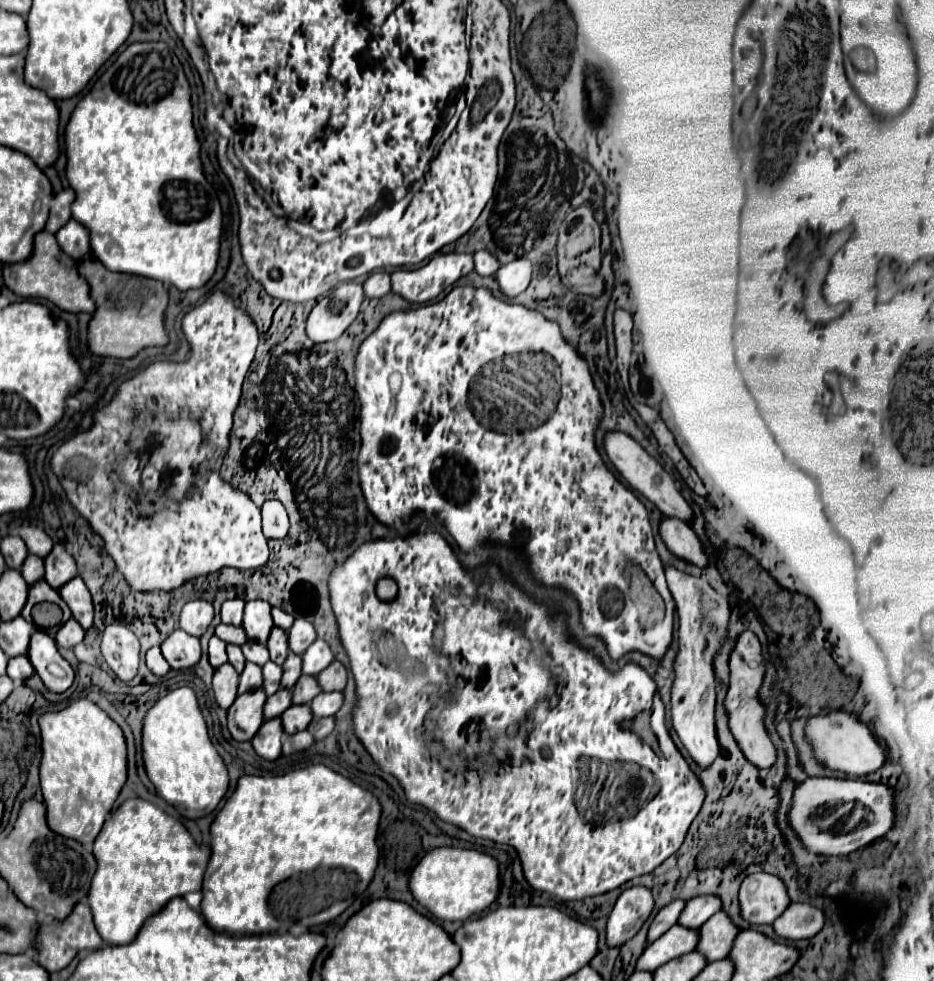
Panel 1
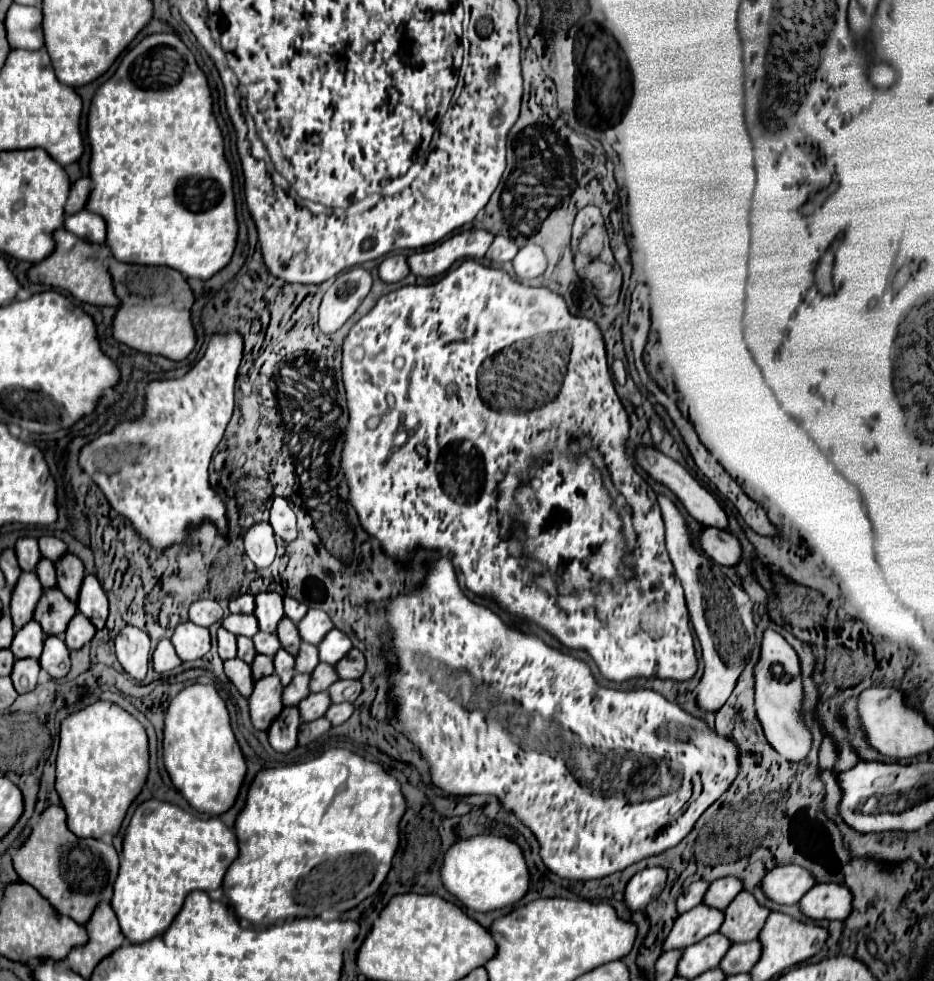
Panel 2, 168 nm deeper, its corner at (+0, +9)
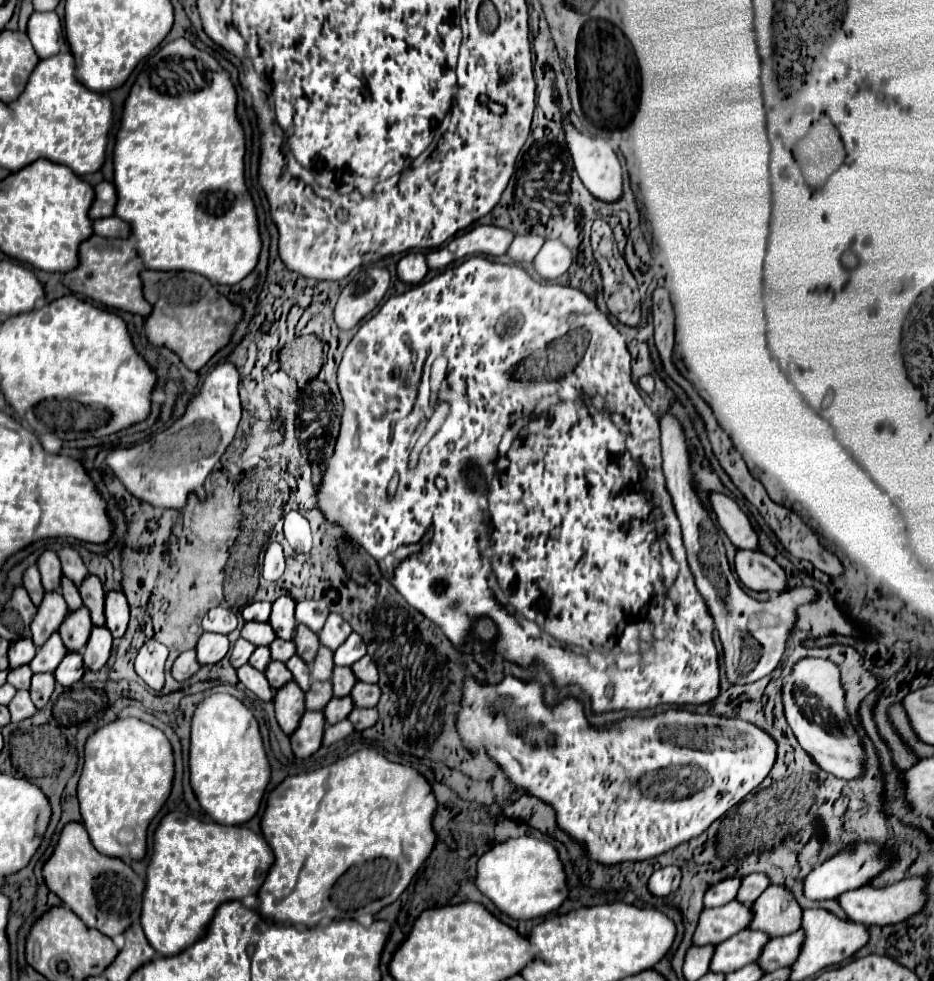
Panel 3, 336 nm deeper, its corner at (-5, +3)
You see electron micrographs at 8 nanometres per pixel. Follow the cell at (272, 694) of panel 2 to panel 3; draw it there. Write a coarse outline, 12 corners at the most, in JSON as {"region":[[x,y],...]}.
{"region":[[296,681],[276,691],[276,719],[288,735],[306,711]]}

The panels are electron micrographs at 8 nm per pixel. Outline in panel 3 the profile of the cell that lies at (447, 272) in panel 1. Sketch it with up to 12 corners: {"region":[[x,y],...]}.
{"region":[[478,225],[426,255],[444,269],[468,255],[504,255],[514,233]]}

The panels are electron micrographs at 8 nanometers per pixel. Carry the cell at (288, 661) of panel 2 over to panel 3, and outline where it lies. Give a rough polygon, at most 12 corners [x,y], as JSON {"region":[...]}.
{"region":[[294,655],[288,669],[302,691],[310,689],[310,669]]}

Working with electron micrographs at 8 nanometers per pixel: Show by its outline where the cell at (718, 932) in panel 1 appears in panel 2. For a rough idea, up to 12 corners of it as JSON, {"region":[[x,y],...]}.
{"region":[[741,891],[723,911],[719,933],[731,943],[753,941],[769,909]]}

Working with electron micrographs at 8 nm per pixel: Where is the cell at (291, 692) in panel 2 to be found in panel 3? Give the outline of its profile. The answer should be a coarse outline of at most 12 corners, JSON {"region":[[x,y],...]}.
{"region":[[314,681],[306,709],[322,711],[334,697],[330,681]]}

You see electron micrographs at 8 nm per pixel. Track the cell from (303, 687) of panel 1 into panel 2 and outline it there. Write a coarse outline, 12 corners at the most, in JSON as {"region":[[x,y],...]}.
{"region":[[319,663],[309,679],[309,691],[327,691],[339,677],[335,667]]}

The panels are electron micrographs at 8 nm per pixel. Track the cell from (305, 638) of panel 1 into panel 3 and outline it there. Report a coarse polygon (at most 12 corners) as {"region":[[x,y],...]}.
{"region":[[330,613],[318,633],[324,647],[334,651],[352,633],[350,623]]}

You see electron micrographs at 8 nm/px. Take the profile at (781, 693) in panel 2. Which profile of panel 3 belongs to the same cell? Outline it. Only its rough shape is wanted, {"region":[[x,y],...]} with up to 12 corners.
{"region":[[802,659],[784,685],[800,745],[838,779],[864,777],[864,731],[840,669]]}

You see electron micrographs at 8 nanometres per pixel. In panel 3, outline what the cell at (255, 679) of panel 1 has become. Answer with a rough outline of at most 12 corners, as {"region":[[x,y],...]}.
{"region":[[272,661],[266,677],[274,689],[292,681],[292,673],[284,663]]}

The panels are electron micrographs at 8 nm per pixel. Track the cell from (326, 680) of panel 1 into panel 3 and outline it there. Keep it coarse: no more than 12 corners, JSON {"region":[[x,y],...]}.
{"region":[[370,655],[362,657],[352,667],[358,681],[376,683],[378,669]]}

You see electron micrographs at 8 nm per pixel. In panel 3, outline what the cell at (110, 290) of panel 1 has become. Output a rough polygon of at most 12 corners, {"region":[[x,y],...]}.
{"region":[[142,271],[146,335],[202,369],[242,305],[188,271]]}

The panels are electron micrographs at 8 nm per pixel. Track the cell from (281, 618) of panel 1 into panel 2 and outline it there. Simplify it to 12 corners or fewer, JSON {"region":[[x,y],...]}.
{"region":[[293,597],[283,599],[285,615],[299,623],[307,613],[303,603]]}

